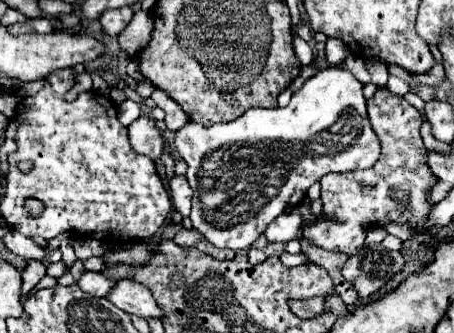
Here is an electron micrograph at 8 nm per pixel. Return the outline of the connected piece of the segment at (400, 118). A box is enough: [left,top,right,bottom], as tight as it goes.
[303,87,435,255]

